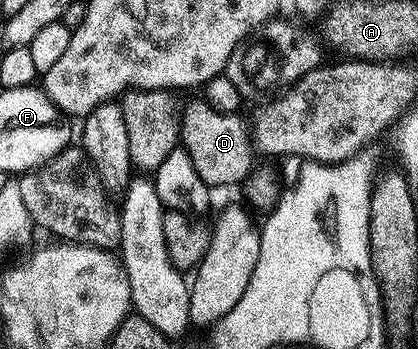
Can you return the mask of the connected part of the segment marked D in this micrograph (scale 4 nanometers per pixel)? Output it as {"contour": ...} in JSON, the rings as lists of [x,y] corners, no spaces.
{"contour":[[[205,101],[191,103],[182,110],[181,145],[189,153],[193,169],[197,169],[197,177],[201,177],[209,188],[231,187],[234,183],[242,185],[256,166],[257,148],[253,142],[253,131],[241,116],[239,113],[222,115]]]}

